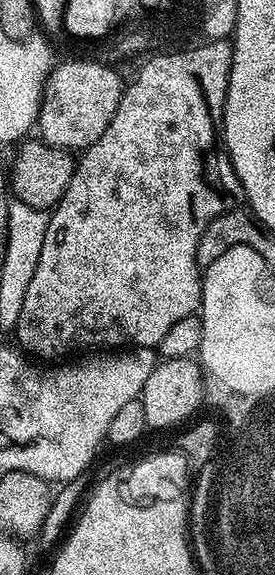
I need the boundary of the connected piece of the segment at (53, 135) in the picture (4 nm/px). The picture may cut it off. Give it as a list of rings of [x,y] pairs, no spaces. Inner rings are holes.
[[[75,58],[72,62],[63,62],[54,67],[43,87],[43,103],[39,105],[37,134],[42,141],[62,150],[82,152],[92,146],[109,128],[117,104],[125,89],[125,78],[122,78],[111,66],[102,66],[99,62],[86,62]]]

